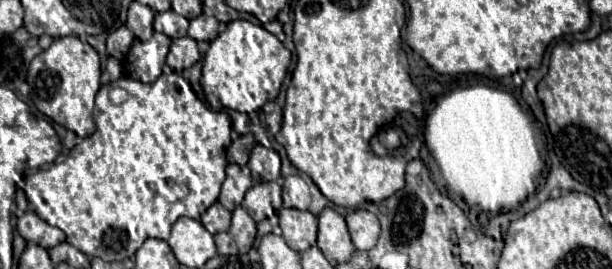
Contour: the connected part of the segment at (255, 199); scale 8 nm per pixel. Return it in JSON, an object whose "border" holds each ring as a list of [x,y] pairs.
{"border":[[[263,181],[248,189],[242,207],[254,221],[271,218],[282,207],[282,187],[276,181]]]}

